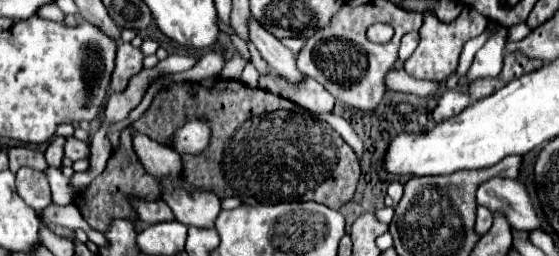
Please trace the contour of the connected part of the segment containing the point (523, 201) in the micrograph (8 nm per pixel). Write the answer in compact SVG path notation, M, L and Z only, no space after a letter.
M494 177L478 187L476 201L492 213L502 213L512 229L532 231L540 227L542 215L536 213L526 187L520 181Z

